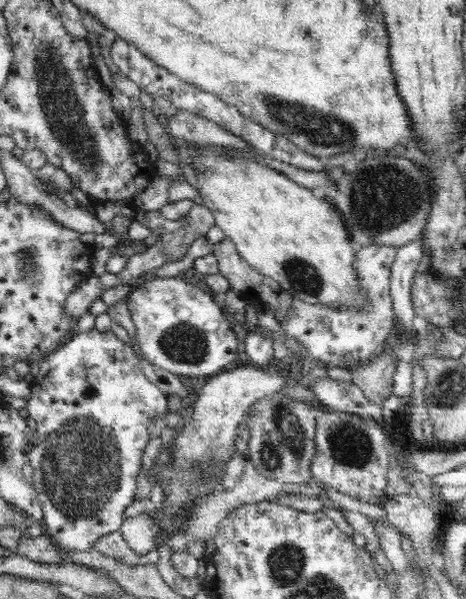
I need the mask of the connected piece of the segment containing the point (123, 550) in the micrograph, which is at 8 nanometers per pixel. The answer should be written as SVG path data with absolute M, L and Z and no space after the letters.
M120 530L111 532L94 543L94 548L102 554L122 561L128 566L144 566L147 564L155 564L160 558L155 548L148 554L138 554L134 552Z

